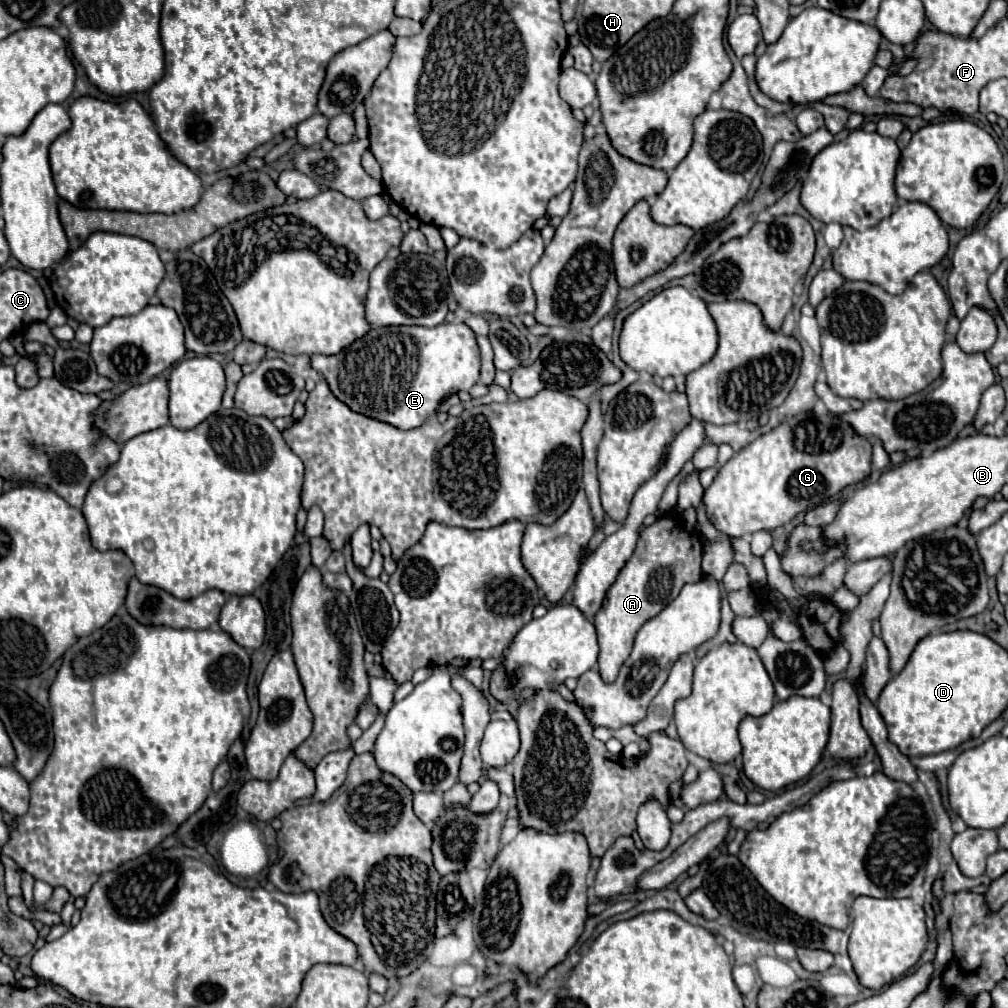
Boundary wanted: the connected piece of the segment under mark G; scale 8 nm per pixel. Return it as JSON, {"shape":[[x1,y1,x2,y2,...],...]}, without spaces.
{"shape":[[814,412,796,414,796,416,792,416,790,420,784,420,784,422,782,422,780,426,776,426,774,430,770,430,768,434,762,434,758,440,754,440,752,444,748,444,748,446,742,448,740,452,736,452,736,454,720,468,720,472,718,472,716,478,714,478,714,482,712,482,710,488,706,488,706,492,704,492,706,516,708,516,708,520,716,526,718,532,722,532,722,534,726,534,726,536,732,536,732,538,734,538,734,536,750,536,750,534,754,534,754,532,758,532,758,530,772,530,772,528,778,528,778,526,790,522,796,514,800,514,800,512,804,512,804,510,808,510,808,508,814,508,816,504,824,502,826,498,836,496,842,488,866,480,866,478,870,476,870,458,872,458,872,444,870,444,866,438,858,436,858,434,856,434,844,420,840,420,838,416,834,416,834,414,822,414,822,416,818,416,818,414,814,414]]}

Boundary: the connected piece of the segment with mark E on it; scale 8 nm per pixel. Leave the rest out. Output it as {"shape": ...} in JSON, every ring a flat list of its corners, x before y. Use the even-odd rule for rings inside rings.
{"shape":[[442,322,434,328,410,326,410,334,404,328,378,326,340,354,312,356,310,360,312,368,328,382,330,392,350,410,400,430,422,426,436,414,442,400,460,390,470,390,480,378,480,350,474,332,464,322],[408,340,410,350,404,344],[340,368,346,368,342,382]]}

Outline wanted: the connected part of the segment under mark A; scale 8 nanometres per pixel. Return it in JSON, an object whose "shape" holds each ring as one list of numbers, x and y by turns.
{"shape":[[662,516,652,526,644,528,634,554,606,592,602,608,594,618,600,646,598,672,604,682,614,682,614,678,618,678,622,662,630,656,636,632,654,618,654,614,666,608,686,582,700,580,700,558,700,536,696,532,686,532,674,516]]}

